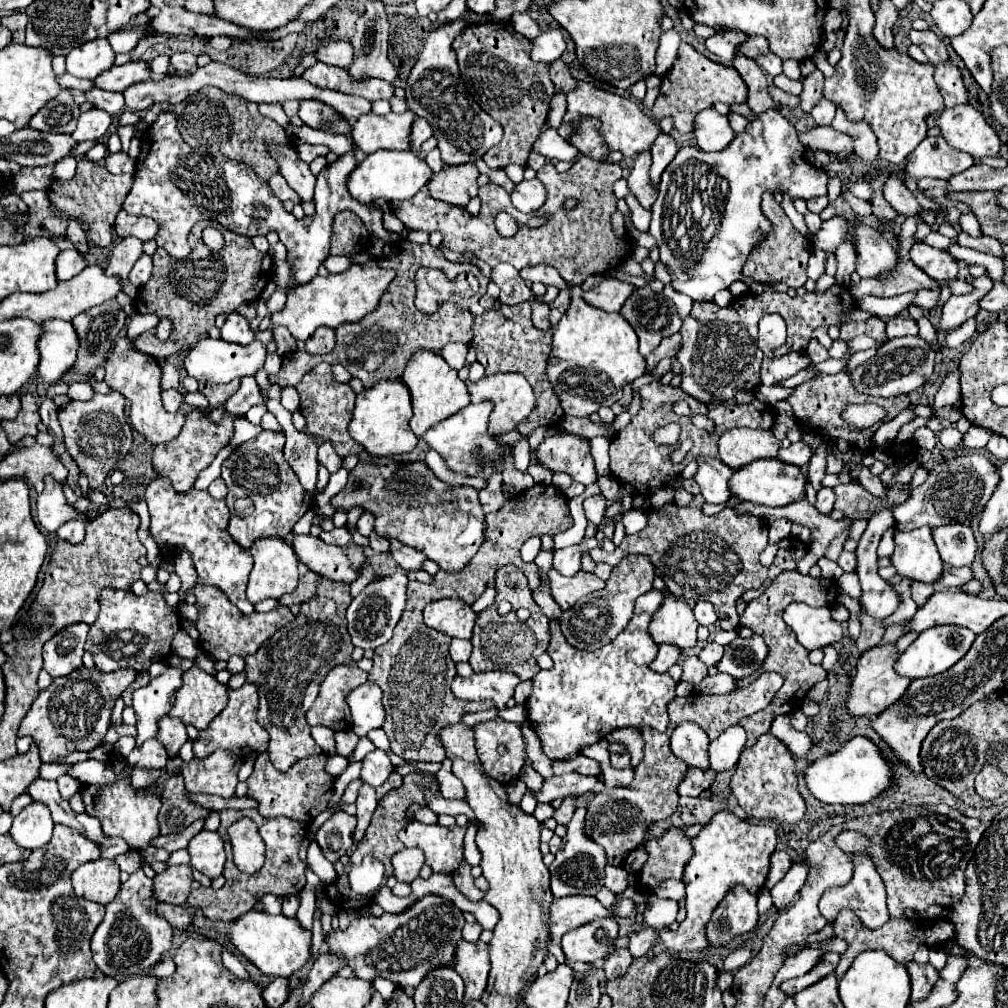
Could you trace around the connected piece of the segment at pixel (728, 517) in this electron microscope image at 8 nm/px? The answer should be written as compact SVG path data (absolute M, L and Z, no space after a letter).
M698 494L688 508L680 508L674 502L662 508L650 508L646 510L648 526L642 532L626 536L614 552L594 548L590 556L610 566L616 566L630 554L650 556L656 576L664 578L666 588L676 598L710 602L722 630L734 630L738 626L736 600L750 588L762 588L768 578L768 568L760 564L760 554L768 546L768 524L752 514L738 514L732 506L726 506L714 516L706 516L702 506L704 498Z

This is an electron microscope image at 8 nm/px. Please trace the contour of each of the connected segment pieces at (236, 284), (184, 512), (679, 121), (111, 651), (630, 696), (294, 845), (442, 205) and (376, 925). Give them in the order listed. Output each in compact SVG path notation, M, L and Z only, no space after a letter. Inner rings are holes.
M196 222L190 230L188 242L192 246L192 254L184 260L172 258L166 250L158 248L154 252L154 270L152 278L138 290L134 306L140 314L156 314L158 318L172 318L172 334L166 342L158 340L154 332L144 332L138 336L136 346L142 352L148 352L156 360L166 360L168 356L188 350L194 342L208 338L210 326L214 326L214 318L222 312L230 314L240 304L254 302L264 286L272 278L272 256L262 254L254 248L250 236L236 234L232 230L224 232L226 246L220 252L212 252L202 242L202 230L208 222Z
M156 478L146 488L146 504L150 510L150 532L158 546L186 548L192 552L192 560L198 572L198 584L218 586L226 590L226 596L236 604L242 614L254 614L254 604L246 598L248 574L252 570L250 552L238 546L226 532L230 510L224 500L214 500L206 490L188 490L178 494L170 480Z
M682 42L672 70L668 70L668 74L662 78L660 96L652 106L652 116L656 120L672 116L674 126L680 132L692 132L696 114L710 108L714 102L724 102L726 106L734 106L734 104L744 104L746 100L748 100L748 88L742 78L734 78L732 66L722 66L718 62L712 62L704 54L696 52L690 44Z
M106 590L106 594L102 594L102 610L98 620L90 626L86 650L94 656L96 668L102 672L112 672L118 668L142 672L148 670L152 662L164 662L172 654L172 638L178 630L178 608L168 606L164 596L154 592L136 596L132 590Z
M650 590L642 594L636 602L636 610L632 620L628 622L626 630L618 634L618 638L610 644L606 644L600 650L588 652L588 650L578 650L570 646L560 630L560 624L556 620L550 622L550 644L548 644L548 654L554 660L554 668L548 672L538 672L532 682L534 690L526 702L526 710L530 716L530 722L536 730L536 734L542 740L542 750L550 760L568 760L576 758L582 754L582 748L596 744L604 736L608 736L616 728L624 726L648 726L654 730L664 732L668 728L668 704L676 698L676 682L672 680L670 674L658 674L650 668L652 660L658 654L658 646L652 642L648 634L648 624L656 610L662 606L662 600L666 596L666 590Z
M256 808L252 810L220 810L220 828L218 828L218 834L222 834L222 840L224 840L224 848L226 848L226 866L224 866L224 878L226 878L226 884L220 888L220 890L212 890L212 888L196 888L190 892L190 898L188 898L188 904L192 906L198 906L204 916L208 916L210 920L224 920L224 922L232 922L234 918L242 916L244 912L252 910L260 898L270 892L270 894L276 894L280 898L284 896L292 896L292 894L300 894L304 884L306 884L306 862L302 862L298 858L298 850L300 846L304 844L306 840L306 824L304 822L298 822L298 820L292 820L292 818L262 818L258 814ZM242 816L248 816L252 818L256 824L258 824L258 830L260 830L260 836L266 844L266 864L264 868L260 868L256 874L246 874L246 872L240 872L232 860L232 852L230 852L230 840L228 840L228 832L226 828L236 822L238 818Z
M580 158L572 164L570 170L556 172L554 164L546 162L538 170L538 178L546 186L548 198L540 210L534 210L530 214L518 212L510 202L510 194L492 182L484 186L486 202L482 200L482 210L476 216L472 216L466 208L450 206L448 202L440 202L432 198L426 188L422 188L410 200L392 202L392 208L394 208L394 214L410 230L424 230L424 232L438 230L444 236L442 246L448 250L460 252L466 248L478 254L478 258L490 266L508 262L516 270L522 270L526 266L546 264L556 268L560 276L572 286L580 286L588 276L604 274L630 258L634 250L632 240L628 236L616 236L612 230L612 214L616 212L616 202L618 202L612 186L616 180L622 178L620 164L606 164L606 162L602 164L602 162L590 162L590 158ZM568 198L578 200L576 208L572 210L564 208ZM498 212L508 212L518 222L520 228L514 236L504 238L498 234L494 226L494 218ZM530 218L544 218L546 222L540 228L528 228L526 222Z
M426 894L400 914L358 916L346 930L332 930L326 936L328 952L342 956L356 978L374 980L386 978L396 986L416 988L428 972L438 968L452 968L456 958L456 942L462 940L464 912L444 896Z

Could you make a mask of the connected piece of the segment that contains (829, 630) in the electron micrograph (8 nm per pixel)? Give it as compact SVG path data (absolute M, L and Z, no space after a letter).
M790 604L784 610L784 622L796 632L806 650L824 648L842 638L842 624L830 616L830 608L812 608L808 604Z

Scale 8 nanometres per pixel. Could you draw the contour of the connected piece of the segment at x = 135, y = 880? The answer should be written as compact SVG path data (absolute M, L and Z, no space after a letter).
M138 870L120 886L118 896L106 904L106 916L92 936L94 962L106 976L122 980L130 974L148 972L170 950L174 928L156 912L160 902L152 896L152 890L152 878Z

